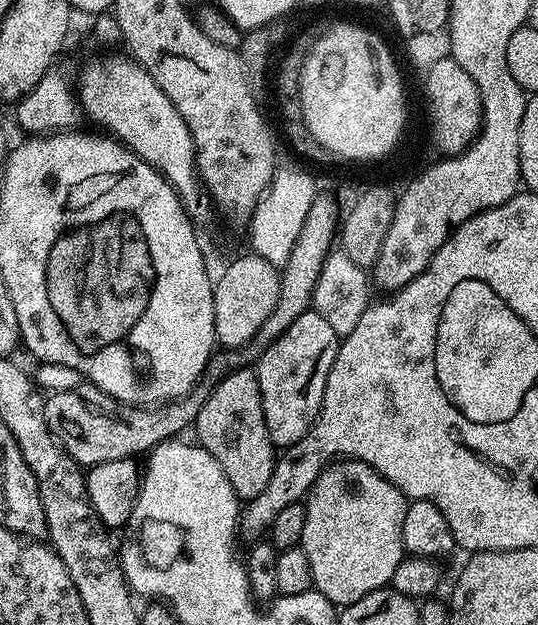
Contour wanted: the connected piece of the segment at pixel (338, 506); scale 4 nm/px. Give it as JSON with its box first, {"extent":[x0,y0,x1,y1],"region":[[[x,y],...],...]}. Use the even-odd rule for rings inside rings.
{"extent":[300,458,408,608],"region":[[[354,458],[335,460],[316,476],[309,494],[304,499],[306,515],[300,543],[312,567],[313,589],[341,608],[360,600],[368,592],[383,589],[396,572],[404,557],[402,529],[408,499],[384,476],[380,476],[368,464]]]}

